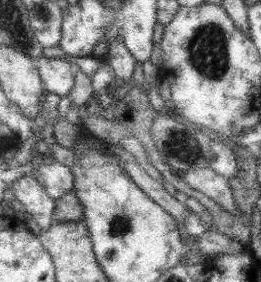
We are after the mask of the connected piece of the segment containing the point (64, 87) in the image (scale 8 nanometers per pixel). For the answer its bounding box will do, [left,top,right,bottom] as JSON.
[37,56,76,97]

